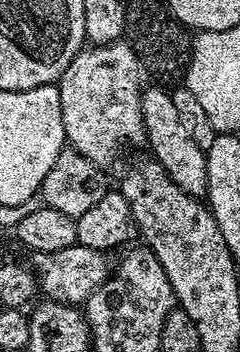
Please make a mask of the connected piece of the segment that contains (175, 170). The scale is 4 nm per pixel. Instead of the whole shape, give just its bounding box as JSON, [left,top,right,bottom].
[140,87,208,198]

